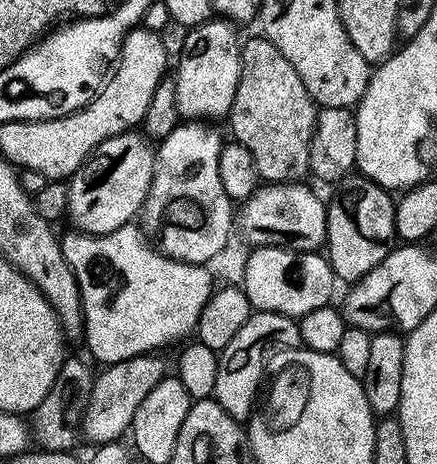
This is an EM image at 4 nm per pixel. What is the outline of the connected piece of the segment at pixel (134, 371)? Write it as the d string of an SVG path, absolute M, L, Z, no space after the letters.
M148 353L138 355L137 358L112 363L103 369L104 372L100 376L98 374L94 378L90 397L84 404L79 423L84 437L91 441L91 444L114 443L130 430L133 417L136 416L141 402L166 376L165 365L159 357Z

